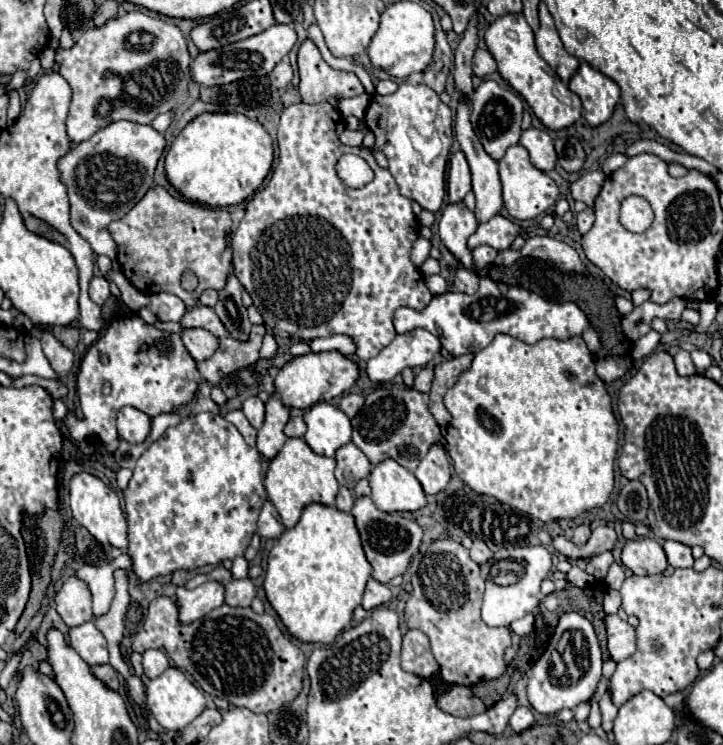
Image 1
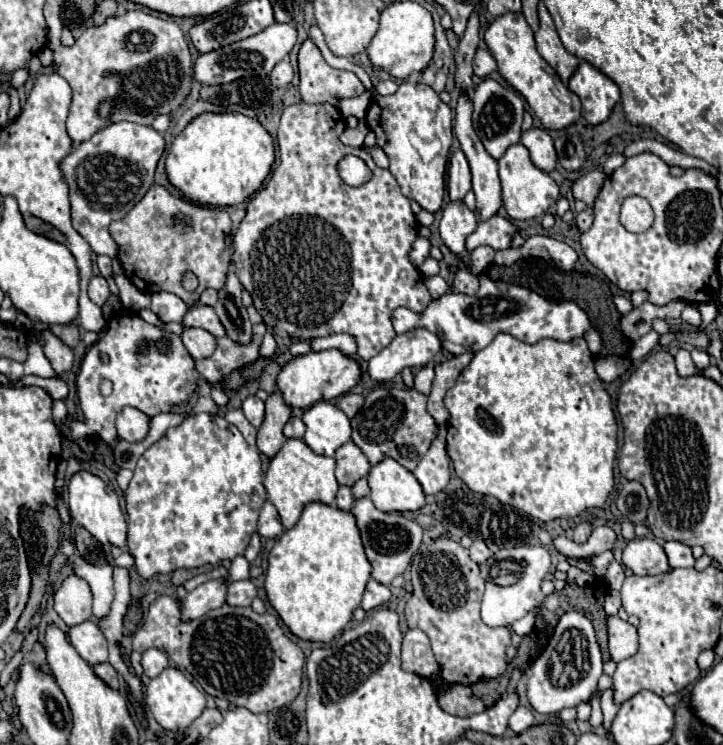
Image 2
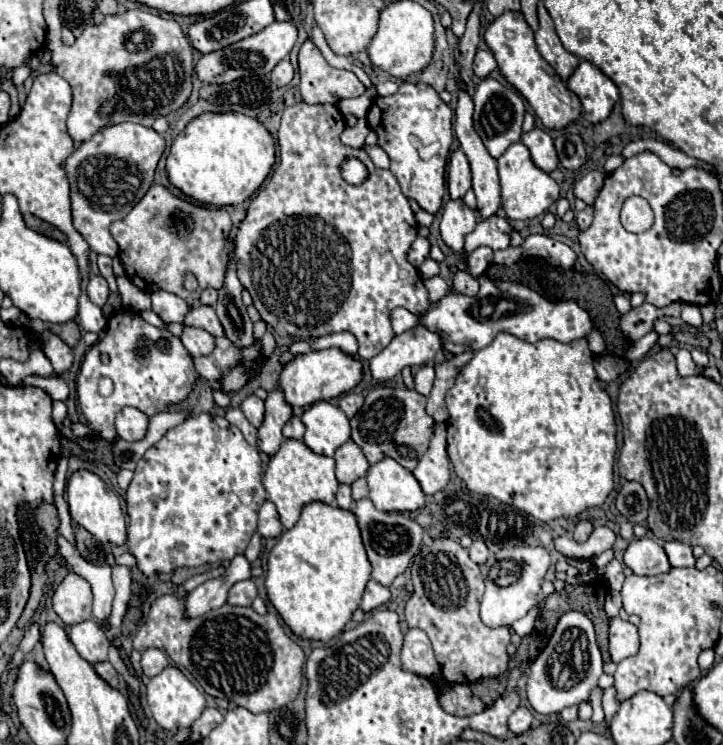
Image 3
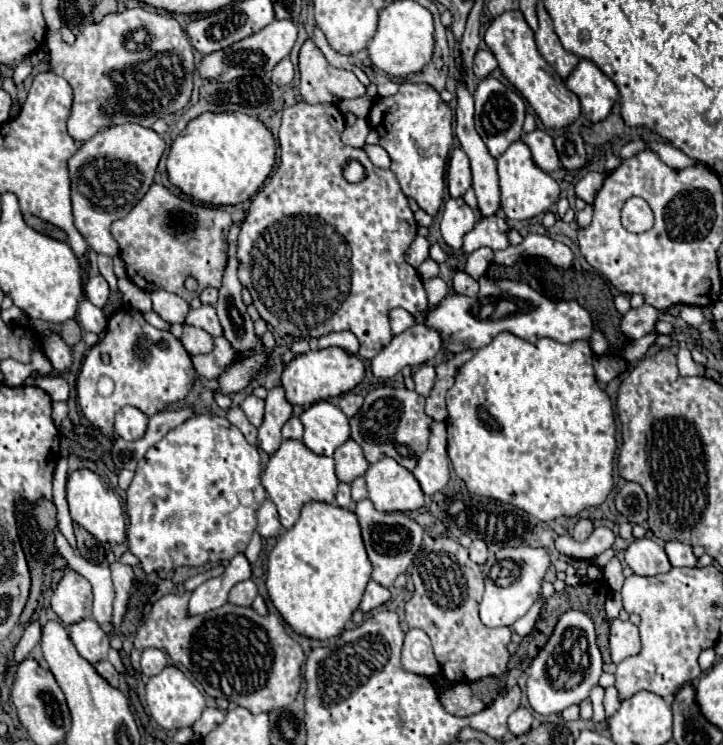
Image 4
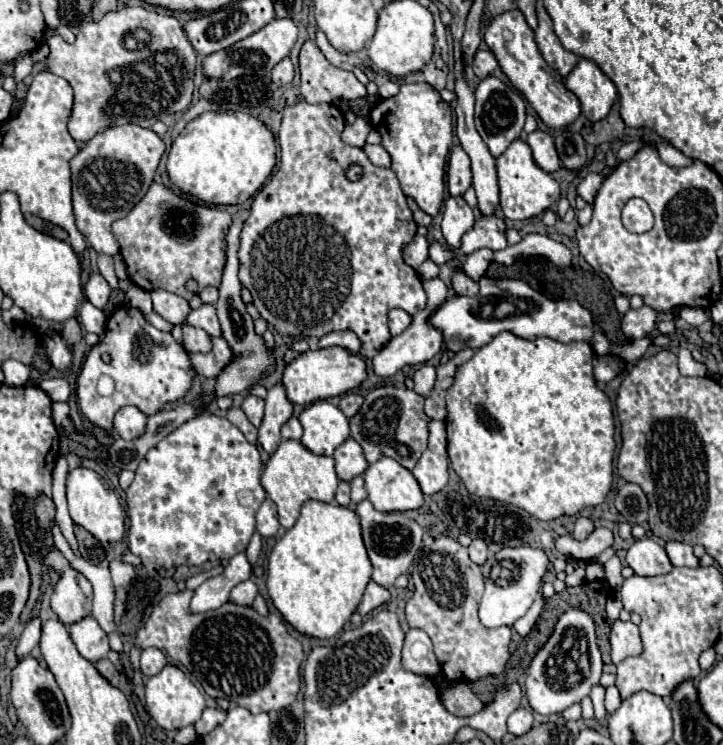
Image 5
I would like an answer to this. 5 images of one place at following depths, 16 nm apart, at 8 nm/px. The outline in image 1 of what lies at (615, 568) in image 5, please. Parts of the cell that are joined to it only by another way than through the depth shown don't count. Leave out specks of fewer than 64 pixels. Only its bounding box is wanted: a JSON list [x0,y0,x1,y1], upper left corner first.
[605,562,625,590]

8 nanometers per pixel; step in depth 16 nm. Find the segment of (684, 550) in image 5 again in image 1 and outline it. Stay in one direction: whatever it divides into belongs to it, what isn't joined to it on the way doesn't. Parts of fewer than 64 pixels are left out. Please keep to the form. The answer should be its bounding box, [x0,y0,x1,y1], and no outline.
[664,540,694,568]

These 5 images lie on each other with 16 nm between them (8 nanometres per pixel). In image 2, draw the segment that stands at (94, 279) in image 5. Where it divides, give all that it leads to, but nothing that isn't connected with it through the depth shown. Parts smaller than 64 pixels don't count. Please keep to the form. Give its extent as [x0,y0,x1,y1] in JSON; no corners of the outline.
[88,276,110,306]

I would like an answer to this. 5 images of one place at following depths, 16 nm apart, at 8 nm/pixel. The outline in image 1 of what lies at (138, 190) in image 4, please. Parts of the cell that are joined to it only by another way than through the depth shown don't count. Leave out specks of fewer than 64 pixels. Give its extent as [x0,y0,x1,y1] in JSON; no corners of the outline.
[60,120,164,260]

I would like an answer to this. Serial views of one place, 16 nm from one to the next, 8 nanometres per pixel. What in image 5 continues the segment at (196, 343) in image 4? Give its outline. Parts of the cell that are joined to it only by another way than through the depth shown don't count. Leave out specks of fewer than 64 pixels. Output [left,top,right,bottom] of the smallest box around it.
[182,322,212,352]

